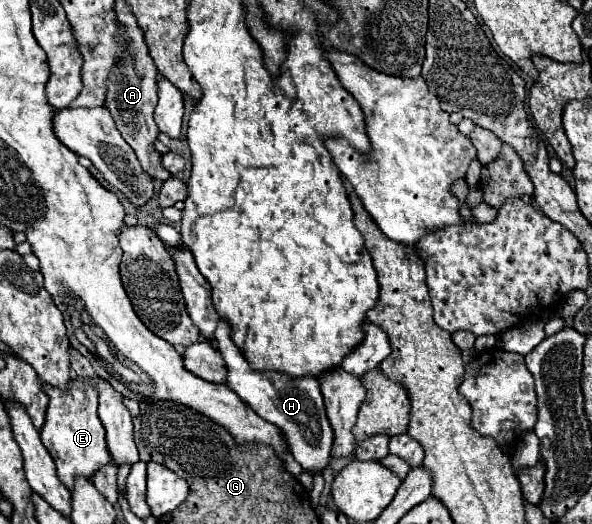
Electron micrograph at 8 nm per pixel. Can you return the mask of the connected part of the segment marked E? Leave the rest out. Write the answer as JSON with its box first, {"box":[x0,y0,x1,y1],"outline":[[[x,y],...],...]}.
{"box":[41,379,109,487],"outline":[[[71,379],[65,389],[43,383],[43,391],[49,397],[45,425],[41,429],[41,441],[45,449],[51,453],[57,477],[65,487],[73,487],[75,475],[91,477],[99,467],[109,463],[109,453],[105,451],[105,429],[101,427],[101,419],[97,417],[97,391],[93,385],[83,383],[79,379]]]}

